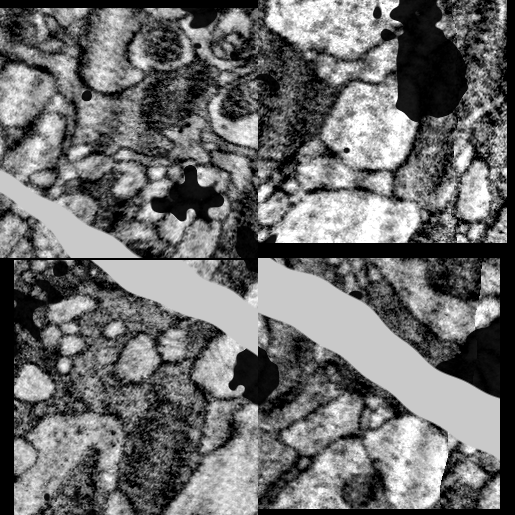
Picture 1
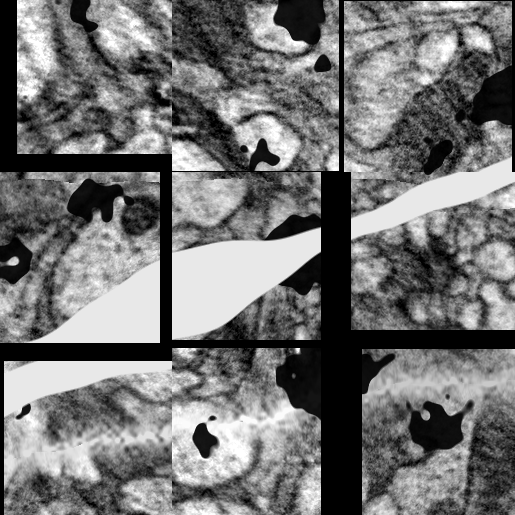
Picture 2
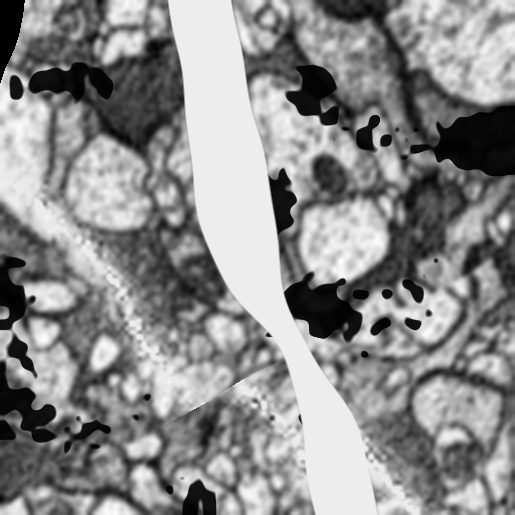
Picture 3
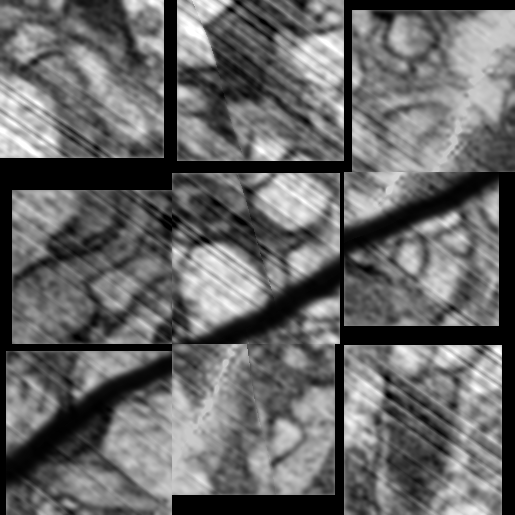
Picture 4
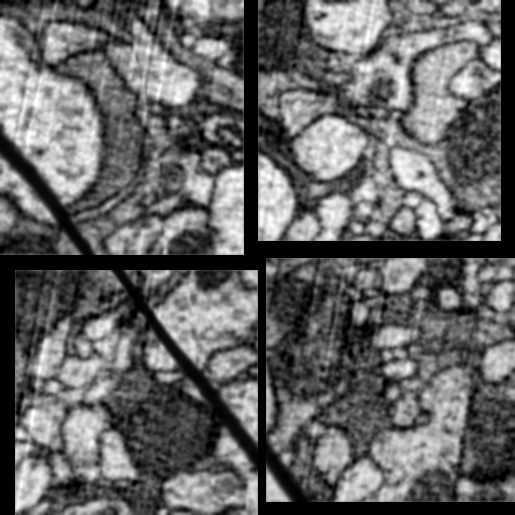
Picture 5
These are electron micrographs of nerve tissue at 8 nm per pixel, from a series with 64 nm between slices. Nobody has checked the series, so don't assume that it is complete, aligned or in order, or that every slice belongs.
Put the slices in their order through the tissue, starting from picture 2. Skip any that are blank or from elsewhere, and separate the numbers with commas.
2, 5, 4, 3, 1

